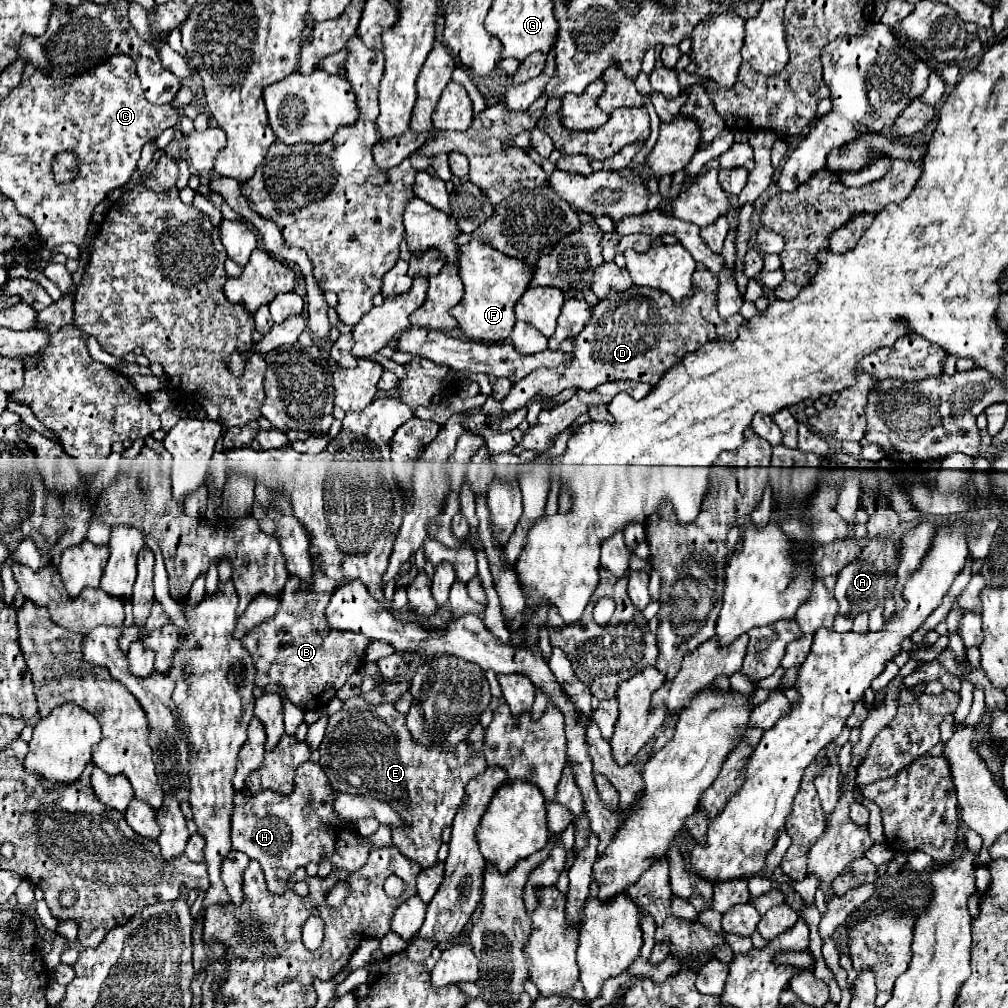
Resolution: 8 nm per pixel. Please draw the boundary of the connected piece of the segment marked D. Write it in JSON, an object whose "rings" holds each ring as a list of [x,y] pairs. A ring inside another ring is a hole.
{"rings":[[[702,269],[694,273],[694,293],[684,297],[680,303],[672,301],[664,291],[636,285],[620,295],[600,299],[584,329],[570,337],[574,343],[572,361],[552,369],[540,367],[532,375],[514,383],[512,391],[502,401],[500,417],[526,407],[536,395],[554,397],[566,387],[592,389],[600,383],[618,379],[656,385],[656,381],[686,353],[696,351],[708,341],[728,339],[728,331],[736,333],[736,327],[728,327],[728,323],[718,315],[717,292],[718,278]],[[700,323],[704,323],[704,327],[700,327]]]}

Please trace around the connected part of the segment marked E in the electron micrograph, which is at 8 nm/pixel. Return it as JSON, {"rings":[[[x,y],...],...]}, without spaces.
{"rings":[[[360,695],[344,703],[344,707],[330,715],[324,741],[320,743],[320,765],[328,775],[332,787],[348,795],[372,795],[392,803],[408,819],[408,827],[392,831],[398,851],[422,865],[422,869],[438,863],[438,849],[442,845],[442,829],[448,827],[464,799],[466,783],[480,775],[486,767],[482,753],[484,727],[476,725],[464,743],[442,753],[440,745],[422,747],[412,741],[406,729],[406,717],[394,705],[370,705]]]}

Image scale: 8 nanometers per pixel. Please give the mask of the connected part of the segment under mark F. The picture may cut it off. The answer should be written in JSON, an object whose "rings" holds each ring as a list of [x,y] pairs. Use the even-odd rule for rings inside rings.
{"rings":[[[472,241],[468,245],[460,247],[460,277],[464,281],[466,293],[462,301],[452,309],[452,315],[456,317],[460,329],[470,337],[478,341],[504,341],[508,339],[516,317],[514,317],[514,305],[522,297],[522,293],[528,289],[534,265],[522,263],[520,259],[512,259],[494,247],[488,247],[482,241]]]}

